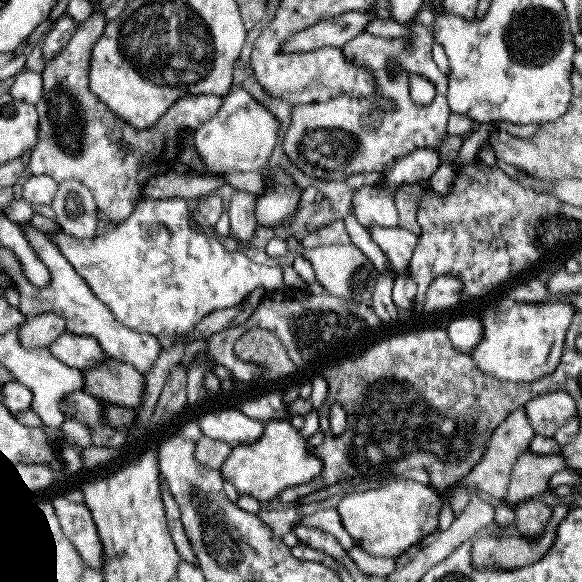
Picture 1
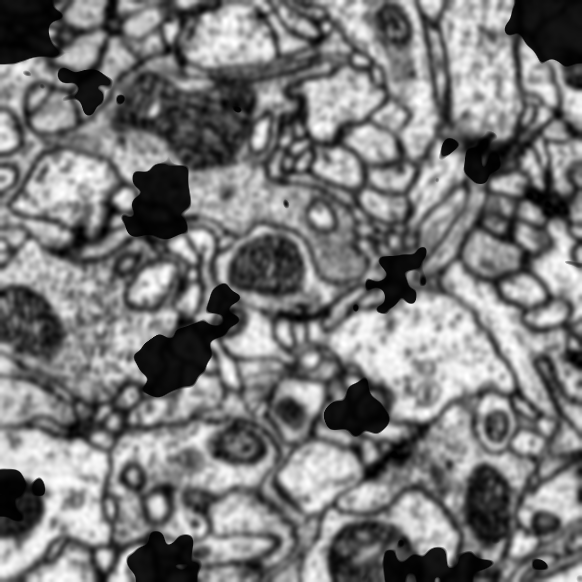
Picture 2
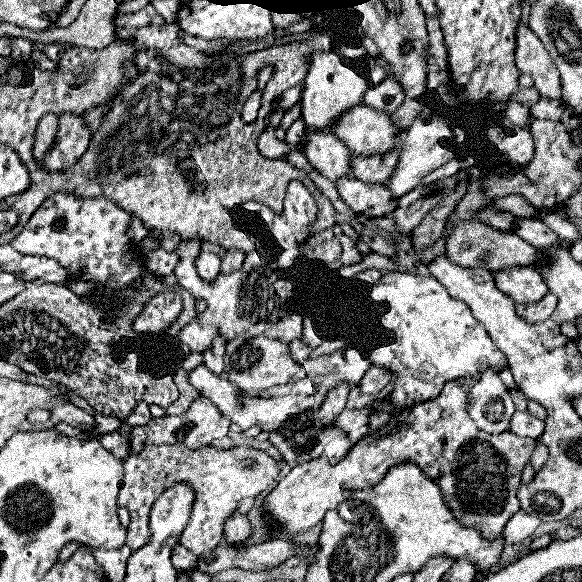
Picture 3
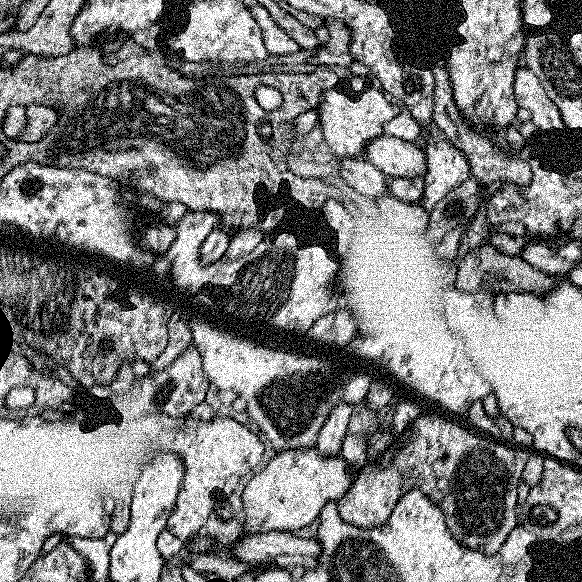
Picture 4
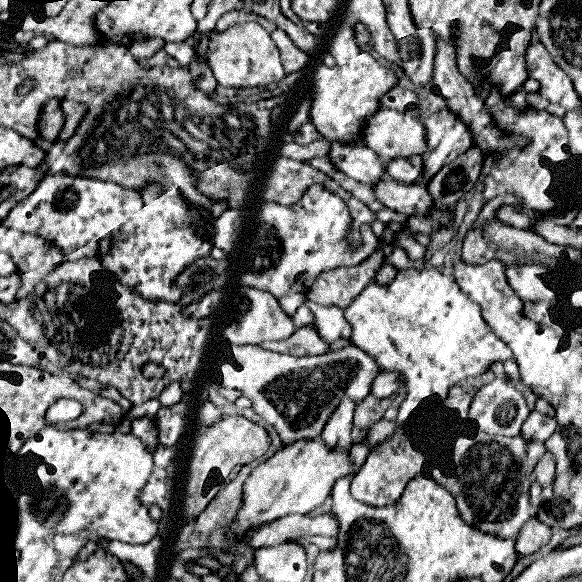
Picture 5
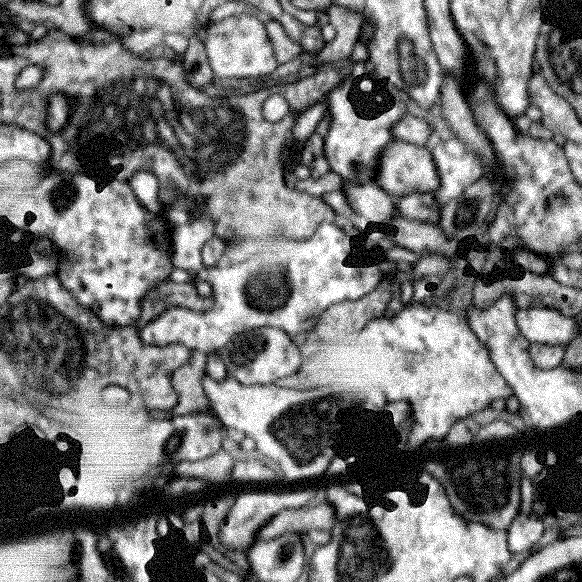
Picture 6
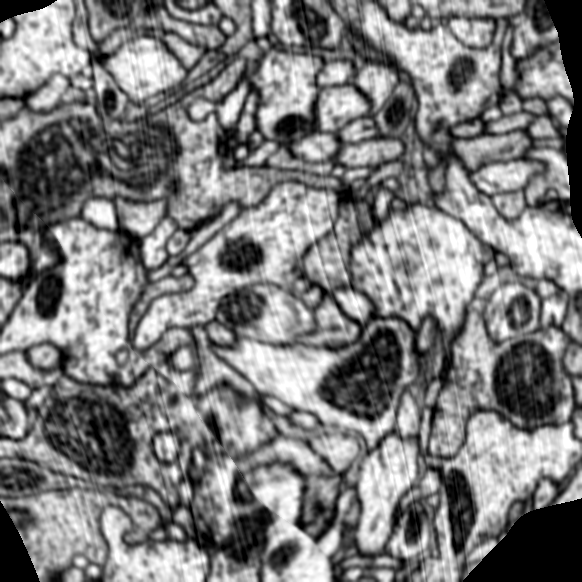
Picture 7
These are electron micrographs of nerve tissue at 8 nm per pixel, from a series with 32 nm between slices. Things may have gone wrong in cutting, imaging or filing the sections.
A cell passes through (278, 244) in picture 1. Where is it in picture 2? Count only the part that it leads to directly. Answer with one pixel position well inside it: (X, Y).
(310, 360)

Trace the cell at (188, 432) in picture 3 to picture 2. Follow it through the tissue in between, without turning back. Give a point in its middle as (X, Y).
(198, 392)

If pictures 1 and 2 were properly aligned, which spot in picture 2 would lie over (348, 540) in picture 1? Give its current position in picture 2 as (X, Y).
(271, 21)

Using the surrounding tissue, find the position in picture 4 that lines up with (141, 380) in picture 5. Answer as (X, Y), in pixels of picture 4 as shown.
(93, 357)

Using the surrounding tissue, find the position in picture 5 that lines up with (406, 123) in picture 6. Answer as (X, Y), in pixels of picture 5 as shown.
(401, 93)

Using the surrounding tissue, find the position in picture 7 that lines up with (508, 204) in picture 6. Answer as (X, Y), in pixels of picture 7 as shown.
(425, 95)

